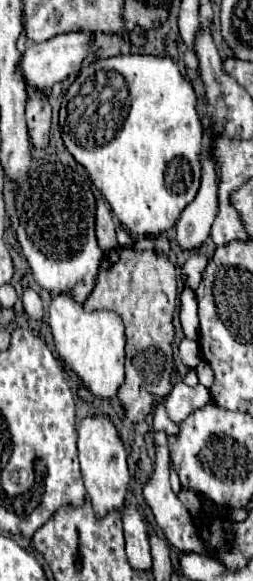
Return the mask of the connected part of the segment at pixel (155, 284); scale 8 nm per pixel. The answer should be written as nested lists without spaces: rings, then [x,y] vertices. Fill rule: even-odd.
[[[115,248],[103,256],[97,286],[85,300],[83,308],[93,310],[113,310],[121,316],[127,332],[127,362],[125,362],[125,384],[119,388],[119,402],[125,410],[129,422],[143,422],[151,414],[153,406],[163,400],[173,384],[171,374],[173,362],[173,314],[177,306],[177,274],[175,266],[165,254],[143,250],[135,252],[131,248]]]

